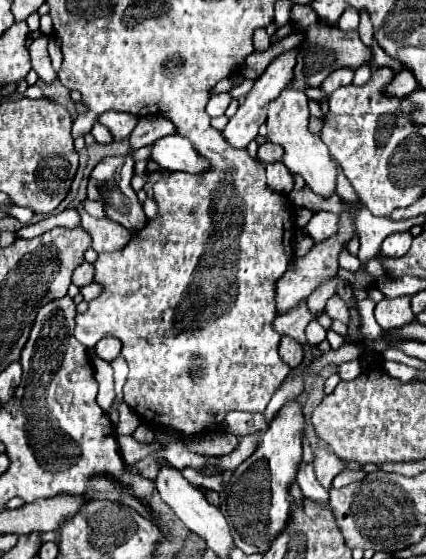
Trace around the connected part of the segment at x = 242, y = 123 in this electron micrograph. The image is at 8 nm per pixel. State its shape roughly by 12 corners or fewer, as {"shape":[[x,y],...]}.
{"shape":[[300,49],[272,59],[222,131],[242,149],[292,79]]}

